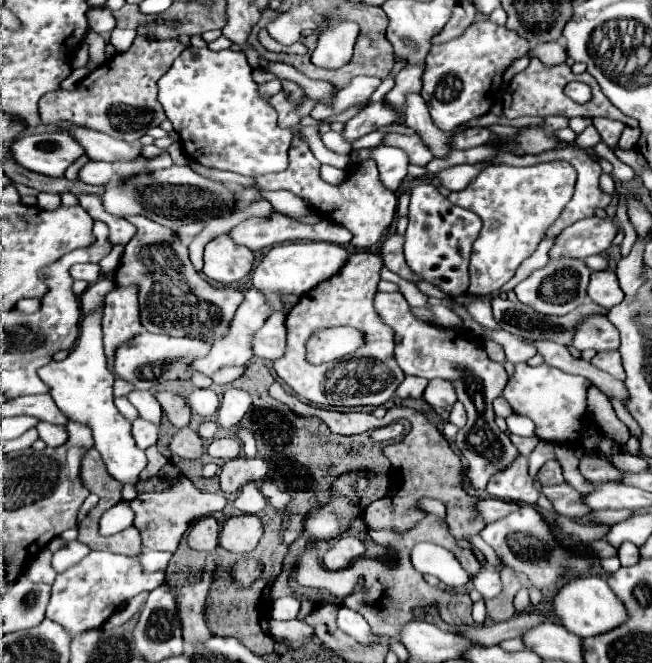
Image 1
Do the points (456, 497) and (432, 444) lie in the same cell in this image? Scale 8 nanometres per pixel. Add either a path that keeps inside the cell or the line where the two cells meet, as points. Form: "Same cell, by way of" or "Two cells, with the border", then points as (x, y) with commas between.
Same cell, by way of (454, 493)

